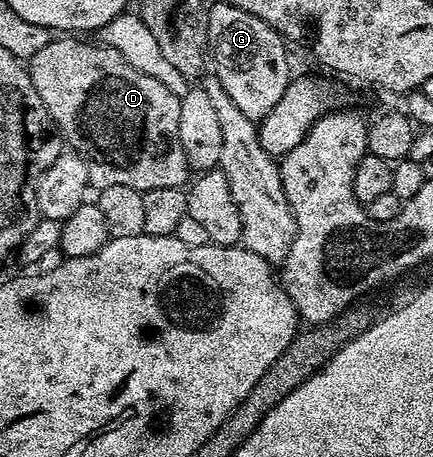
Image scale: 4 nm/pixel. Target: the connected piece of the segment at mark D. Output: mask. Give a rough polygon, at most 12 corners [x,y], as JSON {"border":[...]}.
{"border":[[53,37],[35,93],[94,188],[184,188],[180,98]]}

